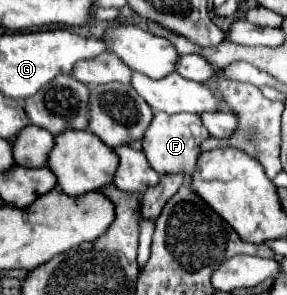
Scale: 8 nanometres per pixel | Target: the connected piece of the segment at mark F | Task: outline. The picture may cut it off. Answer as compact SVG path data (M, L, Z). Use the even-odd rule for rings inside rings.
M155 113L155 117L151 119L151 123L147 127L147 133L141 139L141 147L143 147L143 153L149 161L149 165L157 173L185 171L187 175L191 175L195 169L197 155L199 155L199 143L205 137L209 137L209 133L203 127L199 115L193 115L193 113L177 113L177 115Z

